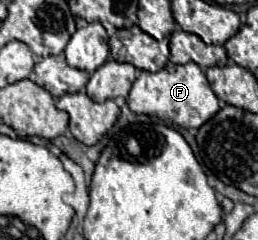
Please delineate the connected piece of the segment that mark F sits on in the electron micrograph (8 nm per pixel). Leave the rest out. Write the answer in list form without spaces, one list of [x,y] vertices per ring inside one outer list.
[[[193,61],[185,65],[167,63],[157,73],[141,71],[141,75],[133,83],[133,89],[127,97],[127,105],[135,113],[159,117],[163,121],[175,123],[185,129],[199,129],[205,121],[209,121],[209,117],[213,117],[219,111],[219,99],[215,97],[201,67]]]

